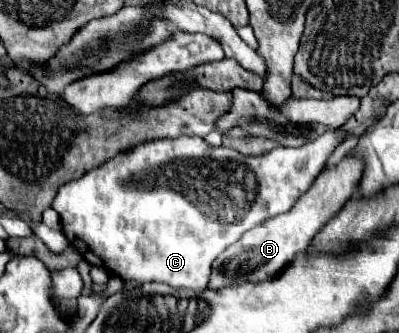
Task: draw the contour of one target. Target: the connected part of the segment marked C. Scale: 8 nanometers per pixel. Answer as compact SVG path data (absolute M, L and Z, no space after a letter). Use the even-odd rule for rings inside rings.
M334 131L334 133L324 133L322 137L318 137L318 141L310 141L310 145L302 145L298 149L294 147L276 147L272 149L270 153L264 153L264 155L256 155L256 157L244 157L240 155L236 149L230 149L230 147L210 147L202 137L190 137L190 135L180 135L176 139L152 139L152 141L146 141L130 151L124 151L124 153L118 153L114 155L112 159L108 159L106 163L102 163L100 167L94 167L90 169L90 173L84 173L80 179L74 179L74 181L68 181L66 185L62 185L58 189L58 195L52 203L52 209L60 215L60 223L62 223L62 229L64 229L64 235L68 239L70 245L74 245L78 249L78 253L90 263L90 265L98 265L98 267L104 267L108 269L110 273L114 273L116 277L120 279L126 279L126 281L162 281L170 287L176 287L176 289L206 289L206 283L208 283L208 277L210 277L210 265L212 261L228 247L232 245L234 241L238 241L238 237L242 237L244 231L252 229L254 225L270 219L270 217L276 217L280 213L286 213L292 209L294 201L298 201L298 197L314 183L314 179L318 177L318 173L322 171L326 159L330 157L330 153L334 151L334 147L342 141L342 133L340 131Z

